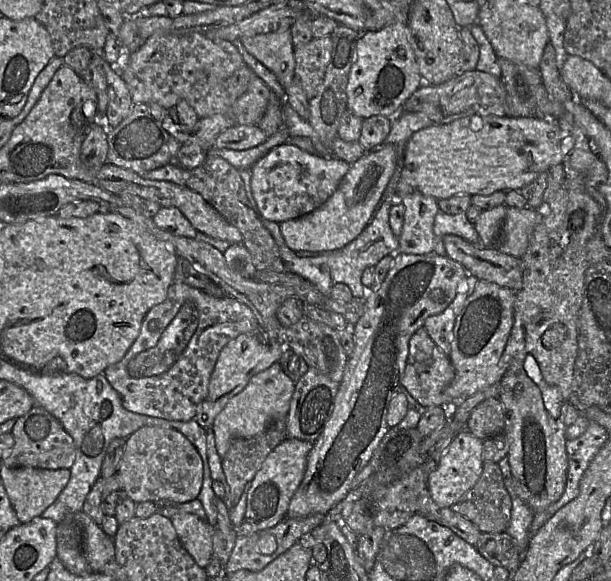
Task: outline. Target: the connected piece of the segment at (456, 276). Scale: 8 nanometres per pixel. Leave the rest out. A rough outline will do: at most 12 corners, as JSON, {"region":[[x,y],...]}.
{"region":[[400,251],[354,326],[288,518],[326,515],[390,428],[412,335],[468,275]]}

